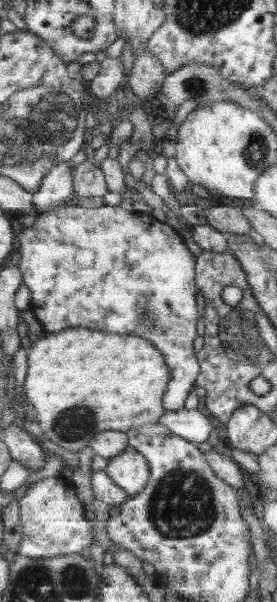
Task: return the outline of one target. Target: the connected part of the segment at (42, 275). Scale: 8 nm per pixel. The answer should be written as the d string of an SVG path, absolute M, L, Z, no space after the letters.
M101 205L97 208L85 208L80 206L68 206L66 210L54 209L42 212L35 212L27 218L26 229L18 236L20 240L20 261L18 268L22 272L23 283L32 292L31 309L45 330L45 333L58 333L68 328L85 327L93 330L113 333L116 335L139 335L149 339L155 344L165 356L167 365L171 368L171 382L167 386L167 393L163 402L168 411L178 411L184 408L185 401L189 399L189 392L193 386L197 385L197 379L202 374L202 368L195 354L195 338L197 334L197 322L199 322L199 302L197 302L196 292L200 292L196 284L196 261L195 254L187 248L183 236L179 234L177 228L169 226L166 222L161 222L151 215L143 212L125 210L121 206Z

